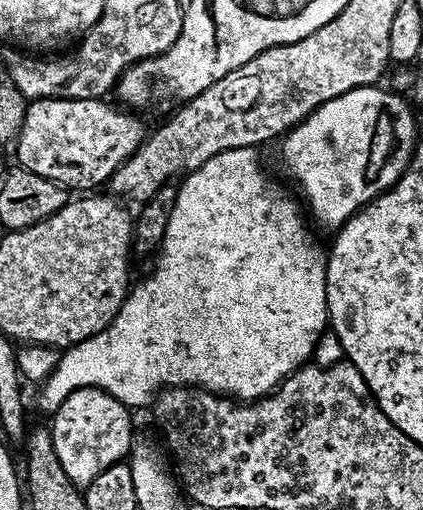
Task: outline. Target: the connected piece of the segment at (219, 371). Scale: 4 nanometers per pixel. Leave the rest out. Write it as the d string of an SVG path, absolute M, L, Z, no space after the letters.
M256 148L222 150L218 154L214 154L214 158L202 162L202 166L187 173L179 181L174 210L170 210L170 226L166 226L164 242L158 252L160 257L156 260L156 269L137 288L135 285L124 297L122 306L110 326L106 326L98 334L78 342L73 348L63 349L59 353L60 361L57 364L55 358L57 355L52 352L47 353L40 346L29 347L24 351L26 353L21 353L19 365L21 377L25 381L38 382L44 379L56 366L56 369L45 378L44 389L40 392L40 404L48 411L48 414L55 414L58 406L62 406L64 399L70 394L74 394L74 390L79 388L100 388L104 392L110 393L115 400L121 400L123 404L127 404L132 410L137 410L136 408L142 407L143 404L145 406L151 405L154 394L163 389L160 388L163 384L188 384L187 386L195 386L223 394L240 402L255 402L267 397L285 378L292 375L296 369L303 368L312 359L320 368L328 368L343 361L344 348L341 346L336 332L326 330L326 333L320 337L320 331L329 327L328 303L326 302L325 249L323 247L320 249L318 245L312 244L312 232L308 229L309 221L306 219L306 212L301 201L287 196L274 181L268 180L263 166L260 165L258 153Z

